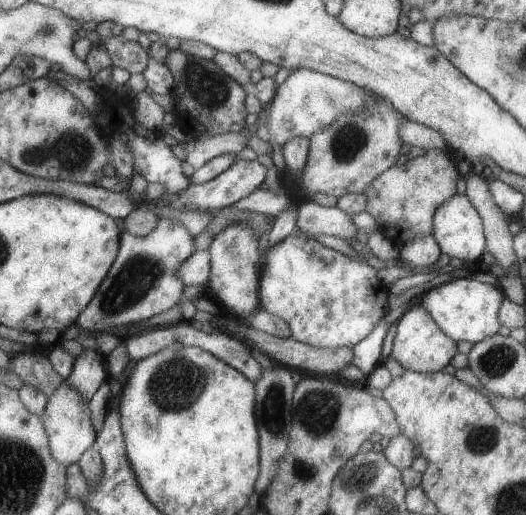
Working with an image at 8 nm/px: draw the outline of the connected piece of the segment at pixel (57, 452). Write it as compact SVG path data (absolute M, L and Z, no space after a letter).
M67 380L55 388L53 393L48 395L48 400L40 420L43 422L47 437L50 454L58 464L67 467L78 461L81 454L95 445L96 434L91 420L89 420L88 401L68 384Z

